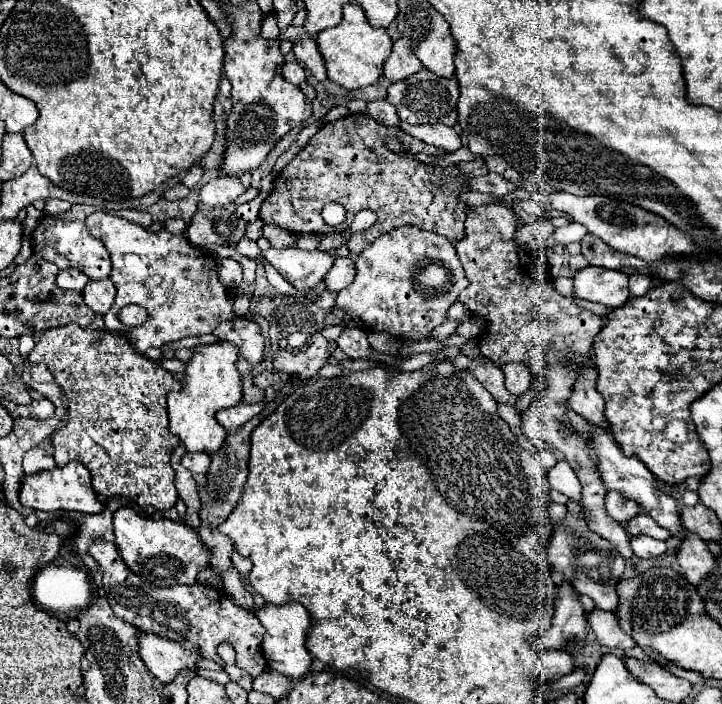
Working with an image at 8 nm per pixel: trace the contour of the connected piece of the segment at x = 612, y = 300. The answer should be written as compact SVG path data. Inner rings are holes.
M584 267L574 275L574 295L578 299L602 303L610 309L624 307L630 299L628 275L602 267Z

